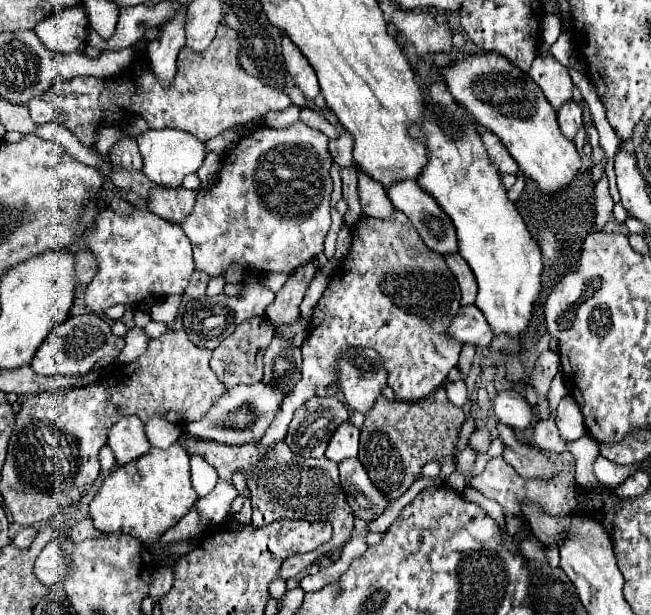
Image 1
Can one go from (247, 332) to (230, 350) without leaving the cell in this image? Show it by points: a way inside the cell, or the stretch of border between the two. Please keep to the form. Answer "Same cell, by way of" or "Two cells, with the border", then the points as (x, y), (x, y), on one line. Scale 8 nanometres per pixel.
Same cell, by way of (232, 346)

